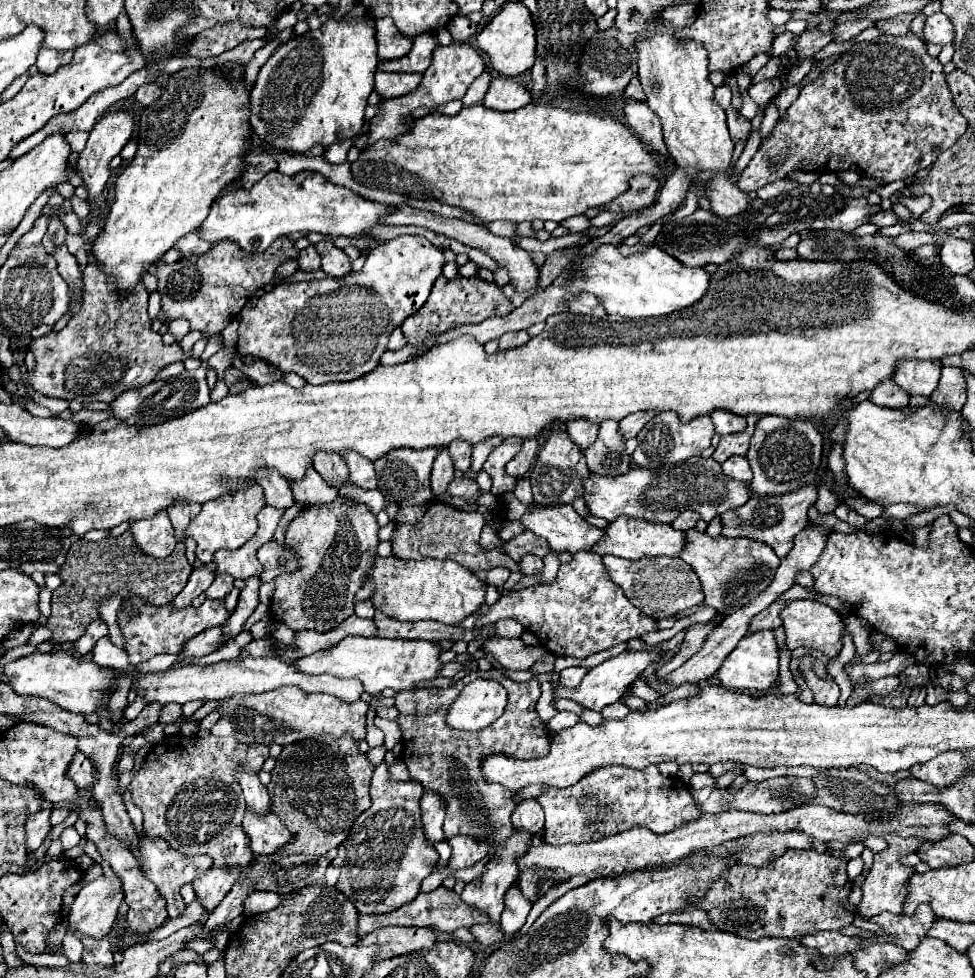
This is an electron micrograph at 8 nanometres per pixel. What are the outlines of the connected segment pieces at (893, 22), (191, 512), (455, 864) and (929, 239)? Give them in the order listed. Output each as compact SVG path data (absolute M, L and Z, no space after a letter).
M897 15L897 17L891 17L891 19L881 19L875 23L875 27L879 27L883 33L889 33L889 35L905 35L909 31L909 23L911 23L913 15Z
M175 503L167 507L167 513L171 517L173 529L175 529L175 539L183 541L185 539L185 529L189 527L191 519L201 511L201 505L189 505L189 503Z
M455 835L449 839L449 845L453 847L453 855L449 859L449 871L457 873L461 869L469 869L475 863L479 863L489 853L489 845L479 843L465 835Z
M907 231L903 235L893 237L893 245L899 247L899 249L905 249L905 251L911 251L917 245L923 245L923 243L937 243L937 247L941 247L943 245L943 239L933 237L929 233L915 233L915 231Z

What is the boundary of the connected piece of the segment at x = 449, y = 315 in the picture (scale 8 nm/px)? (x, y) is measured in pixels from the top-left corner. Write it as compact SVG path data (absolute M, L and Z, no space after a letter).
M443 275L435 281L429 299L425 301L425 305L413 313L411 317L407 317L401 325L403 335L407 337L407 341L411 345L423 341L427 335L439 335L445 333L449 329L455 329L459 325L467 325L467 323L481 323L489 317L501 317L511 313L515 307L513 303L503 295L501 287L495 283L487 283L479 277L459 277L455 281L447 281Z

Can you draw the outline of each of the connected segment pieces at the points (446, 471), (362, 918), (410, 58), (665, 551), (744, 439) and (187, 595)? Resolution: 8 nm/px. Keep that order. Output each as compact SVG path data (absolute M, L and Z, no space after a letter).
M439 449L439 455L435 457L433 471L431 471L431 491L435 495L445 493L447 485L453 481L453 461L447 453L447 449Z
M443 885L437 887L431 893L419 893L409 905L401 905L395 911L383 913L383 915L361 915L357 919L357 937L365 937L365 933L371 933L373 929L387 927L387 925L403 925L403 927L433 927L443 933L453 933L459 927L473 927L477 923L487 923L489 917L485 913L477 913L473 905L465 905L461 897L455 891L445 889Z
M421 33L413 39L413 49L397 61L379 61L379 71L419 71L423 73L431 65L433 51L437 47L435 33Z
M619 517L617 521L611 521L605 527L605 537L599 541L599 545L593 547L593 551L599 555L609 553L623 559L641 559L641 557L679 557L683 547L685 547L685 533L673 529L667 523L651 523L641 519Z
M749 415L747 431L741 431L737 435L723 435L717 449L715 449L715 453L713 453L713 459L715 461L725 461L731 455L745 455L747 449L749 449L749 439L753 435L757 419L759 419L759 415Z
M209 563L209 565L203 565L203 567L199 567L199 569L195 569L195 571L191 573L191 577L189 577L189 581L187 581L185 589L183 589L183 591L181 591L181 593L171 601L171 607L173 607L173 609L189 607L189 605L191 605L191 601L193 601L199 593L203 593L203 591L213 583L213 579L215 579L213 569L215 569L215 565L213 565L213 563Z

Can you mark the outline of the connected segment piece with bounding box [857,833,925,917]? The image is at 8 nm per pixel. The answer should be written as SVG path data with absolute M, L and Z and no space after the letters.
M887 833L883 839L887 841L889 847L887 847L885 851L881 851L879 855L875 855L873 869L871 869L871 873L867 875L865 883L861 885L863 899L861 899L859 907L857 907L857 911L859 911L859 915L863 915L863 917L873 917L873 915L879 915L879 913L883 913L883 911L889 911L889 913L895 913L895 915L901 915L901 913L903 913L903 903L905 903L905 899L907 899L907 895L909 895L909 885L907 885L907 883L911 881L915 869L903 865L901 859L903 859L905 855L917 853L917 849L921 849L921 845L925 843L925 841L921 841L919 837L917 837L917 841L913 841L913 837L909 837L909 839L897 837L897 833Z

